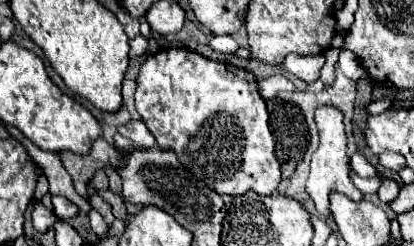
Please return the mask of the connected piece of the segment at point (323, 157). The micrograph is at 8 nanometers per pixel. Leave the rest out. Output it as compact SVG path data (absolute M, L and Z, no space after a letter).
M319 105L315 109L315 123L319 129L319 147L313 153L311 159L311 175L307 179L307 193L311 195L311 199L317 205L317 211L323 217L329 217L329 193L331 191L339 191L343 195L347 195L353 201L361 201L363 193L353 185L349 173L351 173L351 159L347 155L347 135L345 135L345 123L343 123L343 111L333 107L333 105Z

